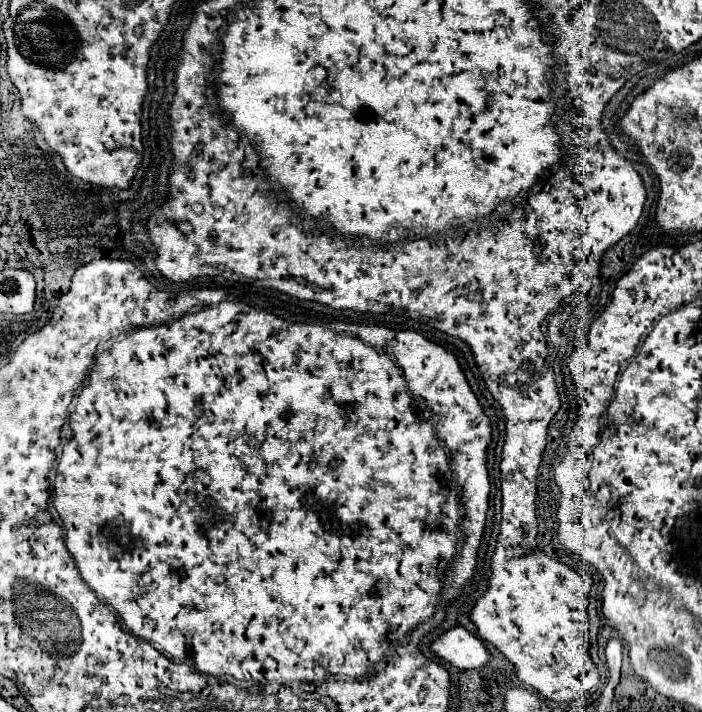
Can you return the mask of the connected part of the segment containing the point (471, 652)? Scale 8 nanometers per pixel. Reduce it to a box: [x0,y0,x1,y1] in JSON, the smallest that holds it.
[430,626,490,670]

